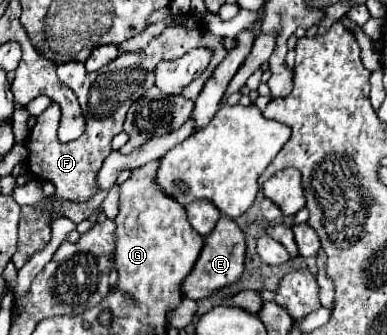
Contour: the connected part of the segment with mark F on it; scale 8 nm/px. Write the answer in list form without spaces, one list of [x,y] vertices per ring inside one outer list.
[[[172,23],[162,31],[162,35],[154,37],[148,43],[146,49],[122,53],[114,61],[110,61],[106,67],[102,67],[102,69],[98,69],[94,73],[86,73],[84,63],[62,63],[62,65],[58,65],[60,81],[66,83],[78,95],[80,107],[84,109],[86,131],[82,133],[80,139],[76,139],[72,143],[60,143],[60,139],[58,139],[60,109],[58,109],[56,103],[52,103],[38,117],[36,127],[30,129],[30,137],[26,141],[26,147],[30,151],[28,165],[26,165],[28,171],[34,177],[40,177],[44,181],[52,181],[56,185],[56,197],[58,199],[70,199],[70,201],[86,201],[86,199],[90,199],[96,193],[96,189],[94,189],[96,173],[98,173],[102,161],[112,151],[110,141],[114,139],[114,135],[118,135],[122,131],[126,111],[148,89],[154,87],[156,65],[160,61],[166,61],[166,59],[178,59],[178,57],[182,57],[186,51],[190,51],[194,47],[210,47],[210,49],[214,49],[214,57],[212,57],[206,73],[200,79],[192,81],[182,93],[186,99],[194,101],[198,97],[198,93],[202,91],[204,83],[208,81],[208,77],[214,73],[214,69],[228,55],[228,49],[224,47],[224,37],[218,37],[218,35],[210,33],[202,25],[190,29],[184,23]]]

